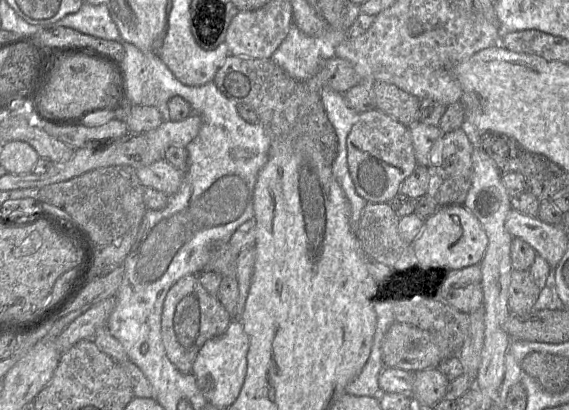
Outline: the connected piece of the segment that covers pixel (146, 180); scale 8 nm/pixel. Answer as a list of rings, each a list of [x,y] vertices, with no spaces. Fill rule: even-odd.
[[[164,159],[136,169],[136,174],[145,187],[152,187],[166,195],[175,194],[183,181],[184,172]]]

